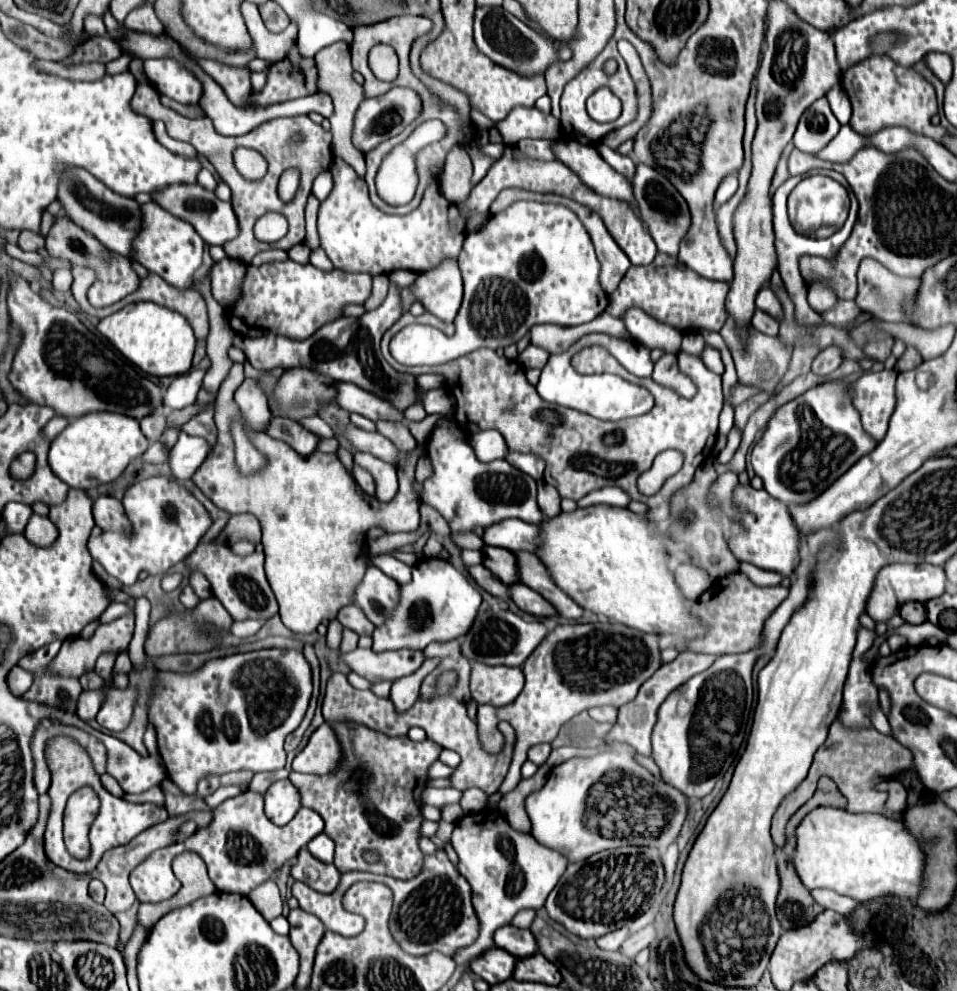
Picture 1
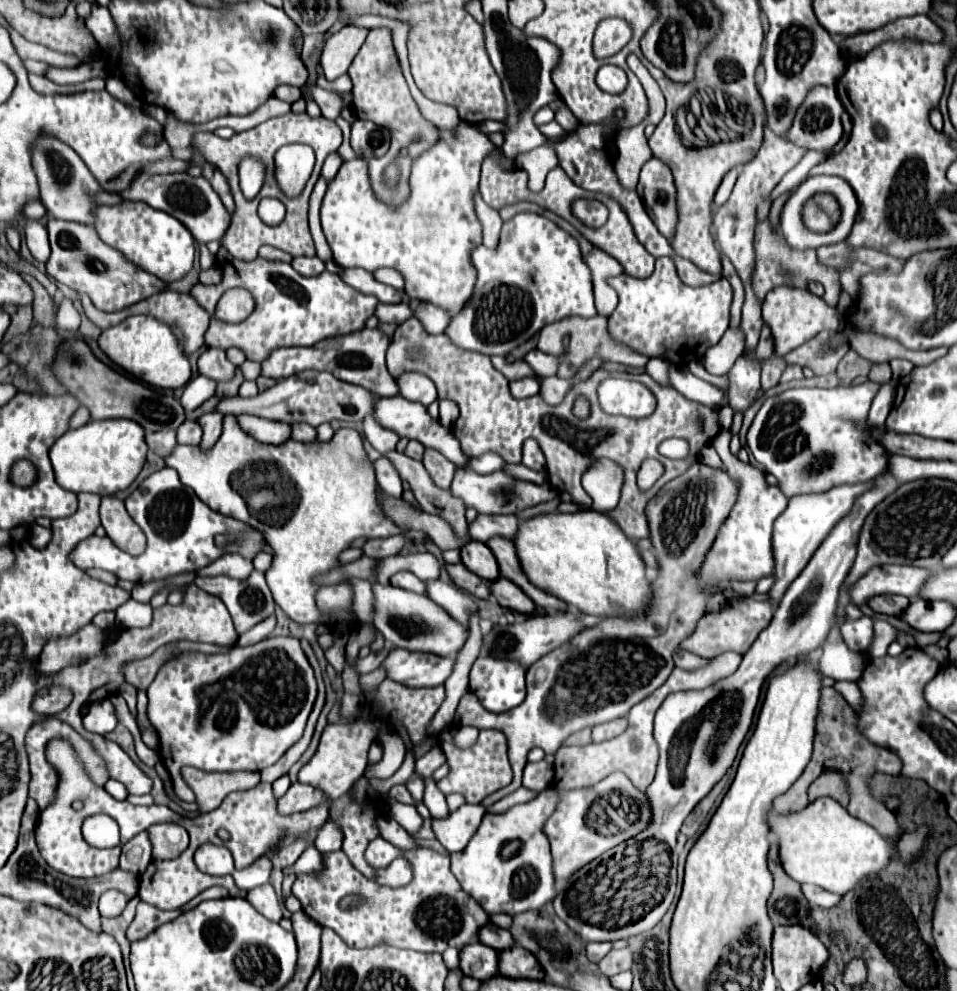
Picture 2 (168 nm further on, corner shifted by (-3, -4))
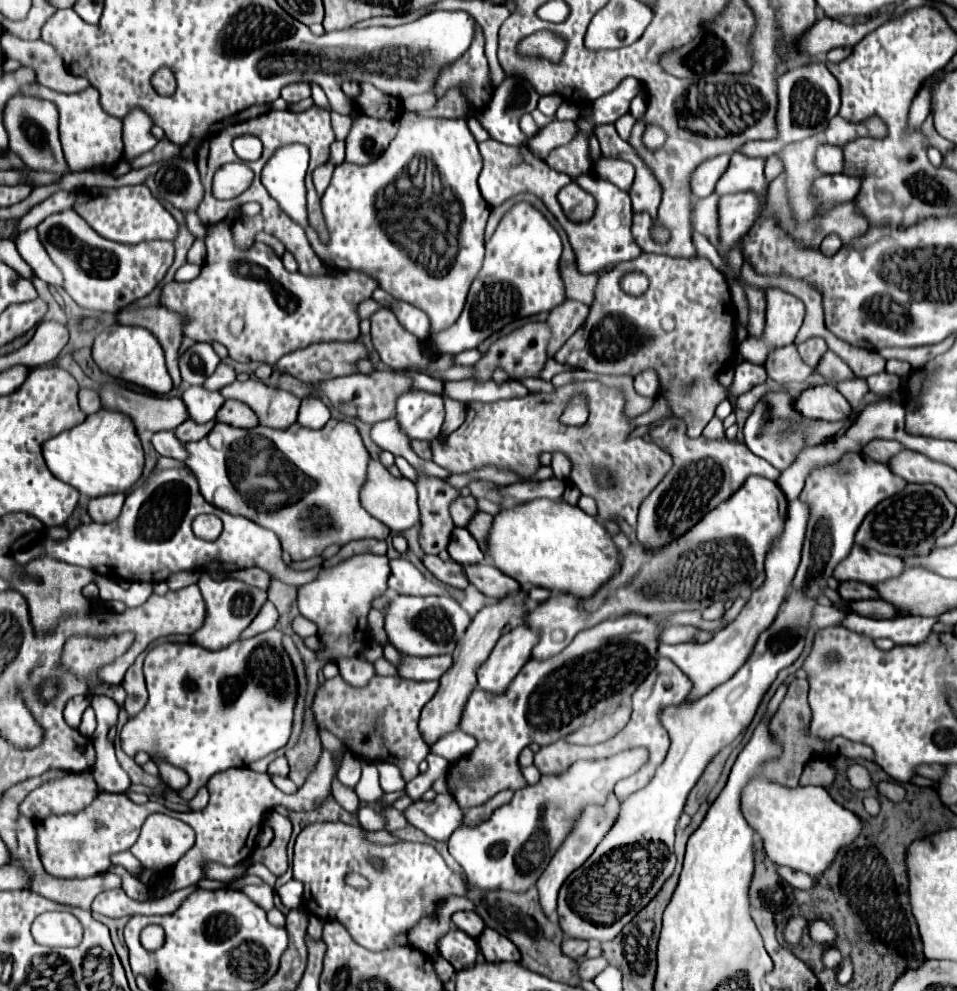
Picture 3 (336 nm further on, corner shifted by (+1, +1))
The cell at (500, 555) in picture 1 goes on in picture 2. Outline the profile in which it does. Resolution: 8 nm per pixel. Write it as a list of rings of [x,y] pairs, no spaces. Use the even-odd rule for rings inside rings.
[[[468,541],[466,545],[462,545],[460,551],[462,557],[462,565],[466,569],[470,569],[472,573],[476,573],[478,577],[486,579],[486,581],[494,581],[498,579],[498,563],[492,555],[492,551],[480,543],[480,541]]]

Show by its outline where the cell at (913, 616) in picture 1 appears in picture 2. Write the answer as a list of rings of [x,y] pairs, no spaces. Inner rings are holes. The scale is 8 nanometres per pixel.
[[[874,597],[874,601],[870,601],[870,609],[876,613],[884,613],[884,615],[894,615],[898,617],[906,607],[908,607],[910,599],[908,597]]]

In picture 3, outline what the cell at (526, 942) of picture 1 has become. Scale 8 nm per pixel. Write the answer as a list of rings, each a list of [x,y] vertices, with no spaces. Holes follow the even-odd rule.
[[[456,912],[452,916],[452,922],[456,924],[456,928],[464,930],[468,936],[474,936],[474,938],[478,938],[486,928],[484,920],[476,912]]]

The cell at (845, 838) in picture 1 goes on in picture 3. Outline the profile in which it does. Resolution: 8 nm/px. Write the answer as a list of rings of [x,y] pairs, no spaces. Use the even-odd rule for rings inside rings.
[[[760,776],[746,786],[742,810],[750,826],[764,838],[764,850],[774,864],[806,872],[812,878],[820,878],[824,870],[834,864],[838,850],[852,844],[864,830],[864,822],[854,812],[840,806],[826,788],[782,788]]]

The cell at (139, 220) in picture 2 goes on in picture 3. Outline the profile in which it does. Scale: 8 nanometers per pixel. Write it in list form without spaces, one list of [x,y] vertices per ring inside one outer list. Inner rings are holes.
[[[146,184],[120,186],[120,188],[82,188],[76,198],[76,212],[106,240],[122,244],[138,244],[150,240],[174,242],[178,234],[178,222],[174,216],[152,196]]]

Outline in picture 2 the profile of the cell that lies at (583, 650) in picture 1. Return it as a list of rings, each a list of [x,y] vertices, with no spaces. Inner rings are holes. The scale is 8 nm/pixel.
[[[694,463],[682,477],[666,483],[662,493],[646,505],[650,541],[656,549],[660,569],[654,579],[648,607],[658,607],[658,621],[668,621],[668,629],[664,633],[652,635],[654,625],[648,623],[648,617],[610,617],[530,665],[526,673],[526,701],[522,701],[516,709],[506,713],[490,712],[484,709],[474,693],[466,693],[460,699],[462,707],[458,705],[456,709],[458,725],[498,729],[506,733],[510,747],[510,763],[514,769],[512,783],[482,799],[480,805],[488,807],[522,785],[522,769],[532,747],[540,747],[544,753],[556,753],[572,733],[626,717],[638,701],[648,697],[668,679],[674,669],[674,647],[678,647],[694,631],[698,617],[702,617],[706,609],[708,593],[698,589],[698,571],[710,545],[714,543],[718,527],[726,521],[732,505],[736,503],[736,497],[738,481],[734,481],[726,469]]]

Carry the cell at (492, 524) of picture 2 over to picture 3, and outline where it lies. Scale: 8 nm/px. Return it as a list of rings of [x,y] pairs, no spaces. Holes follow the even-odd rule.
[[[460,496],[458,500],[454,500],[454,508],[450,508],[452,512],[452,520],[456,526],[466,528],[470,524],[470,520],[476,516],[478,506],[476,506],[476,498],[474,496]]]

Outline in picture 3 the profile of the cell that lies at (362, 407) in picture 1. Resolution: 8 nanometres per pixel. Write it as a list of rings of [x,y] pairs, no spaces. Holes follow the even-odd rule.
[[[412,390],[404,392],[396,400],[396,420],[408,438],[436,438],[444,420],[442,396]]]

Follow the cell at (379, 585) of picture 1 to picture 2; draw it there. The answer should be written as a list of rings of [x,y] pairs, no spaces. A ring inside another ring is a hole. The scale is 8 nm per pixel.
[[[372,585],[374,589],[374,627],[384,635],[388,643],[394,647],[410,649],[410,651],[426,651],[434,655],[456,655],[468,639],[468,629],[462,629],[458,621],[454,621],[440,605],[434,605],[426,595],[418,595],[412,591],[404,591],[392,585]]]

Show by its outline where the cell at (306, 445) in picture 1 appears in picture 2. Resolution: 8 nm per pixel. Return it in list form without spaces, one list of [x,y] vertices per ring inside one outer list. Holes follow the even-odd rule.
[[[238,415],[236,421],[244,433],[248,433],[260,443],[280,445],[286,439],[290,439],[290,425],[286,423],[266,421],[264,417],[250,417],[250,415]]]

